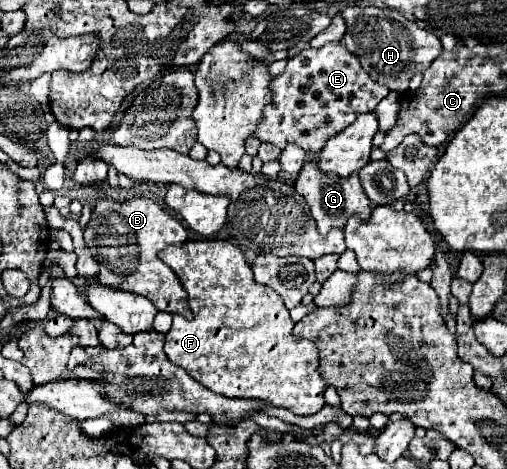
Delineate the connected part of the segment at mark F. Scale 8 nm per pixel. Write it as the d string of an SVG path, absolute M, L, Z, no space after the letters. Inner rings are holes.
M187 240L185 244L167 246L159 252L159 258L179 276L193 312L193 320L173 316L173 326L165 334L165 354L173 364L185 368L205 388L229 398L261 398L273 406L289 408L299 416L311 416L323 408L327 382L317 372L317 348L307 340L293 340L291 330L295 324L281 296L253 280L253 268L235 244L229 240Z

